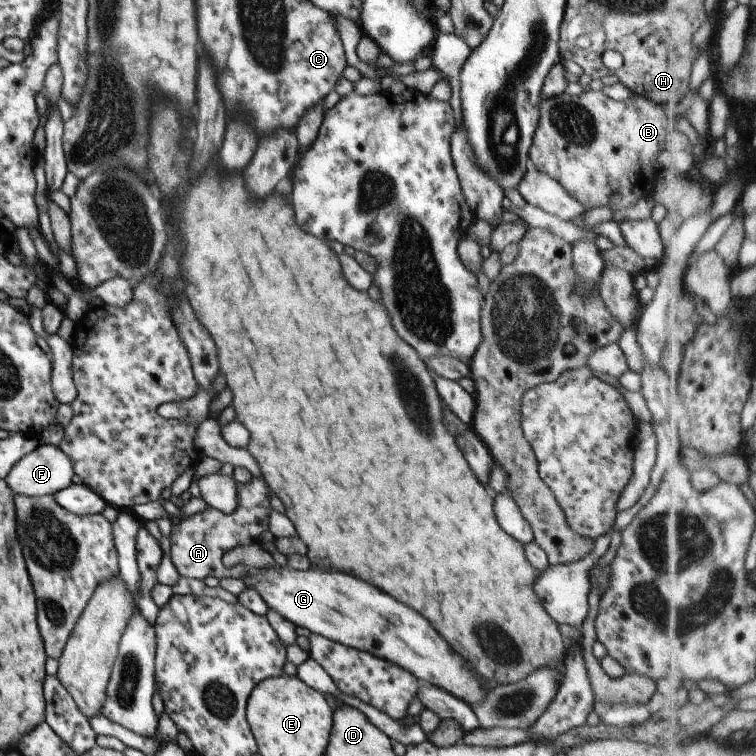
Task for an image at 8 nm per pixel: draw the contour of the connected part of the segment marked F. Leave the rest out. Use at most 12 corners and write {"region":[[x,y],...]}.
{"region":[[42,442],[4,478],[16,495],[52,496],[74,466]]}

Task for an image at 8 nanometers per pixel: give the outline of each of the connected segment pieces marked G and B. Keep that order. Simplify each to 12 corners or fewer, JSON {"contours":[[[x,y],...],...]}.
{"contours":[[[249,568],[295,626],[468,706],[488,694],[428,620],[338,570]],[[541,100],[529,157],[586,208],[657,198],[685,109]]]}

